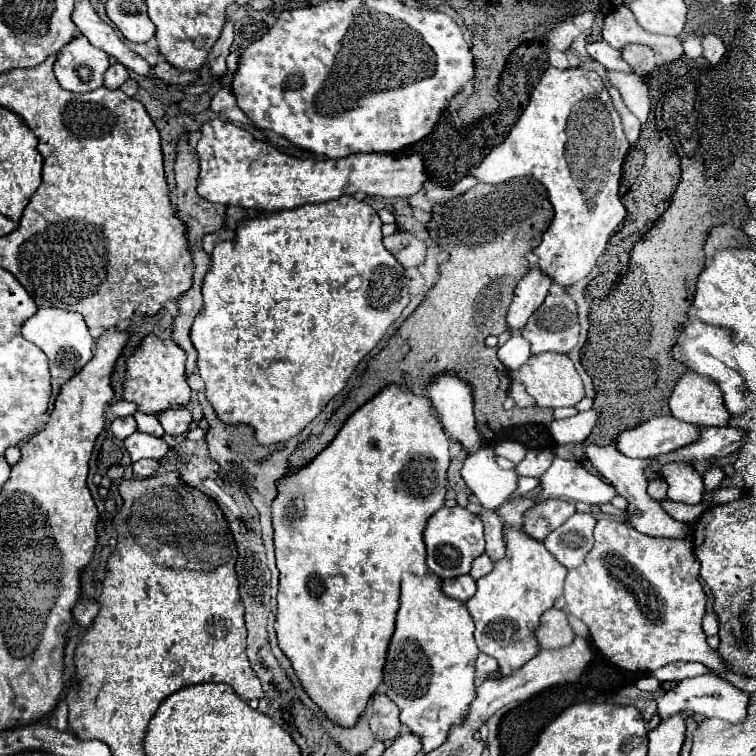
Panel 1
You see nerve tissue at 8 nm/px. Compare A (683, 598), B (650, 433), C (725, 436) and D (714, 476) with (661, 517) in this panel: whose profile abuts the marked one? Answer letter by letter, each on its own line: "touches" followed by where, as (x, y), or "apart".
A: touches (657, 537)
B: touches (629, 455)
C: touches (645, 471)
D: apart

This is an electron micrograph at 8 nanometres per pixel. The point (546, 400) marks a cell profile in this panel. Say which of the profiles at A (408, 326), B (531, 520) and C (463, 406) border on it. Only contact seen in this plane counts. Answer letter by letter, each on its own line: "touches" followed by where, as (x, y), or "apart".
A: touches (544, 407)
B: apart
C: apart

